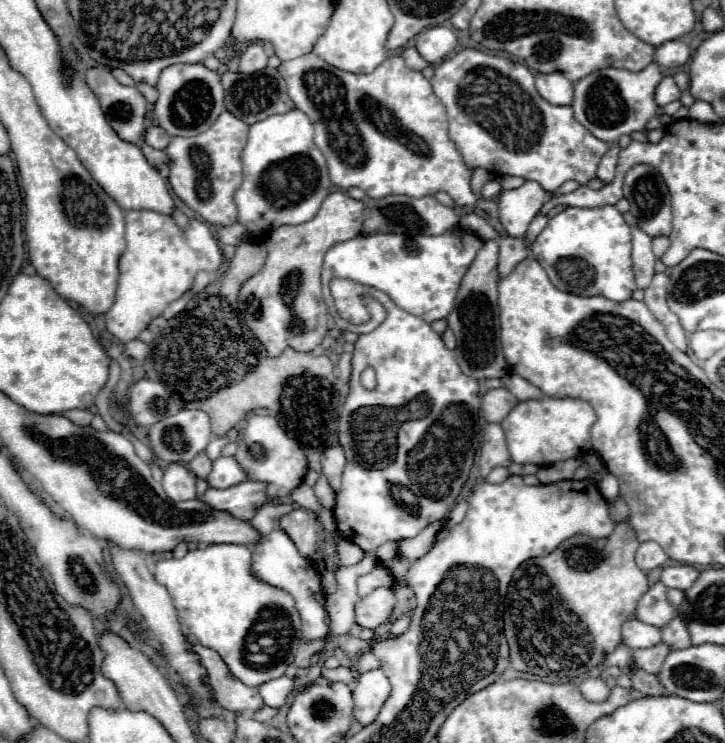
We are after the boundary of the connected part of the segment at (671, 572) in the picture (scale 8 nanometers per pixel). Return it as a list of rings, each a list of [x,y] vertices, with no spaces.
[[[675,565],[675,567],[663,567],[661,571],[661,583],[665,587],[675,587],[675,589],[689,589],[693,581],[699,577],[699,571],[689,567],[689,565]]]

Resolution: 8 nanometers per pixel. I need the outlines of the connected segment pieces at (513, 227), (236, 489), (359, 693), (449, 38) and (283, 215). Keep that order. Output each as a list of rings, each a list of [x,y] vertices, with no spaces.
[[[527,181],[519,189],[503,191],[499,197],[499,221],[507,235],[523,237],[541,205],[551,197],[555,197],[555,193],[547,193],[535,181]]]
[[[245,479],[245,483],[237,483],[227,489],[207,489],[201,499],[213,509],[229,511],[233,517],[243,521],[253,519],[255,511],[271,501],[267,497],[267,485],[255,483],[251,479]]]
[[[373,669],[361,673],[353,685],[353,699],[355,699],[355,719],[361,725],[369,725],[379,715],[381,705],[387,701],[391,693],[391,685],[383,669]]]
[[[431,27],[427,31],[421,31],[415,37],[417,51],[431,65],[441,63],[457,45],[459,45],[459,41],[457,41],[455,31],[447,29],[447,27]]]
[[[291,109],[283,115],[271,115],[259,123],[253,123],[249,127],[247,145],[241,153],[241,163],[243,163],[243,185],[235,193],[235,203],[239,209],[237,221],[247,225],[253,237],[261,235],[263,231],[271,231],[279,225],[305,223],[319,211],[323,199],[329,195],[331,179],[327,175],[323,153],[313,143],[313,123],[299,109]]]

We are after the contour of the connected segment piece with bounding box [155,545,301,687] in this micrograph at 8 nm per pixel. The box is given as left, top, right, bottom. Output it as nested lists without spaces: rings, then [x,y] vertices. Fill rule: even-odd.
[[[207,545],[205,549],[191,549],[185,557],[165,559],[161,553],[155,553],[155,579],[167,587],[179,621],[189,629],[189,633],[205,647],[215,649],[221,659],[227,663],[229,671],[249,687],[257,687],[269,679],[281,677],[285,669],[293,663],[297,647],[301,643],[301,619],[295,611],[295,599],[287,595],[287,591],[279,587],[271,587],[257,579],[251,571],[251,549],[245,545]],[[261,635],[271,635],[271,655],[269,663],[263,665],[261,655],[253,655],[247,651],[245,639],[259,639]]]

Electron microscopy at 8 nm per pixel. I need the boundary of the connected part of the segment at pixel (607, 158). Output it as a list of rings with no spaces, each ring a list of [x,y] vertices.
[[[615,143],[615,145],[611,145],[609,151],[603,155],[603,159],[601,159],[601,163],[599,163],[599,169],[597,169],[597,177],[599,177],[603,183],[611,183],[611,181],[613,181],[619,151],[621,151],[621,147]]]

